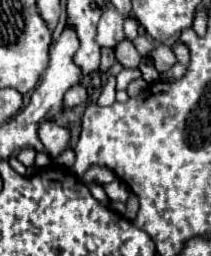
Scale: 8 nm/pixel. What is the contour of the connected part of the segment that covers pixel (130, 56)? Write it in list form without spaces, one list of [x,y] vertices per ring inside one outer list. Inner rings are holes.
[[[122,40],[116,44],[114,48],[116,52],[116,60],[124,66],[124,68],[138,68],[140,66],[140,54],[138,50],[132,46],[130,40]]]

